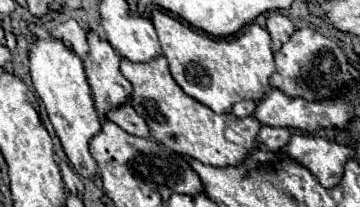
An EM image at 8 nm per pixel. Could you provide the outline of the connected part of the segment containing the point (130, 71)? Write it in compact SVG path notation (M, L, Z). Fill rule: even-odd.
M156 56L150 62L130 62L128 58L122 58L120 72L134 88L128 104L148 122L150 138L164 144L166 148L192 156L194 160L208 166L234 166L242 162L248 150L256 144L256 136L262 124L254 116L238 118L232 112L214 114L208 110L208 106L196 102L174 82L164 56ZM226 130L234 130L238 134L238 144L226 136Z

